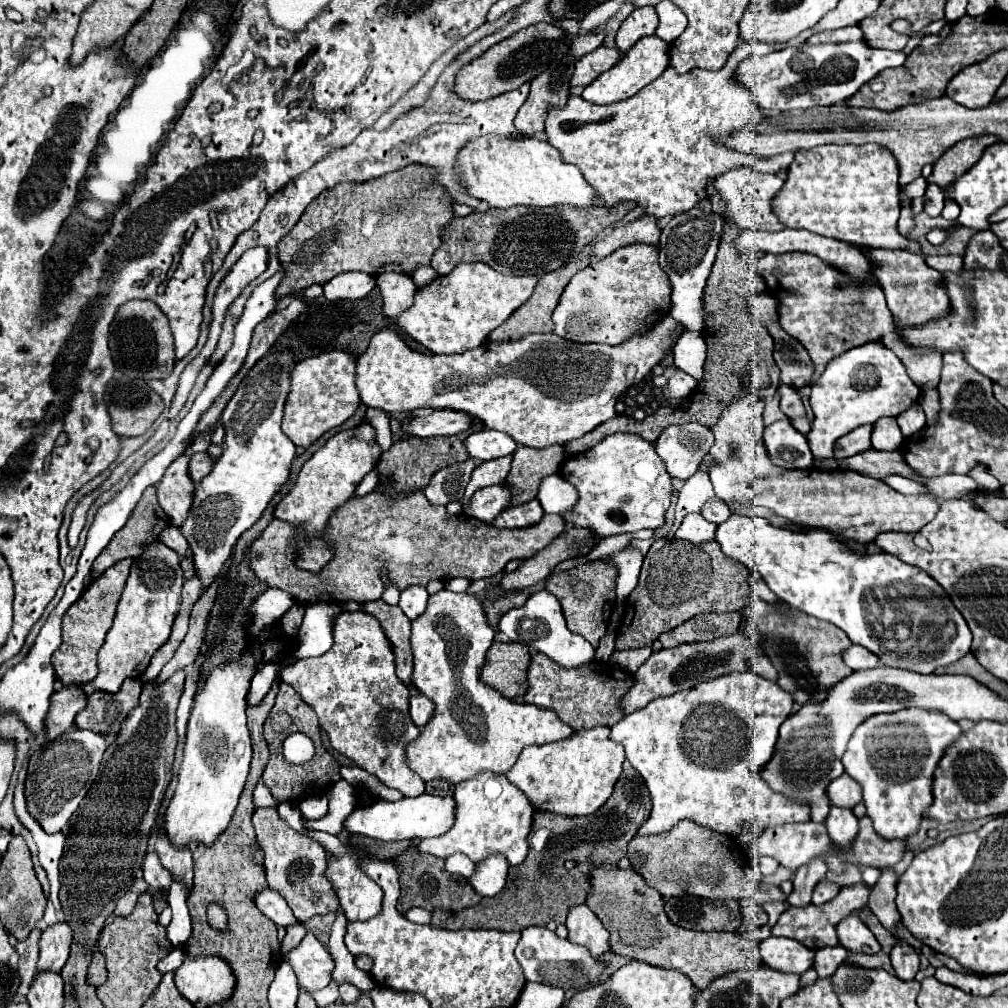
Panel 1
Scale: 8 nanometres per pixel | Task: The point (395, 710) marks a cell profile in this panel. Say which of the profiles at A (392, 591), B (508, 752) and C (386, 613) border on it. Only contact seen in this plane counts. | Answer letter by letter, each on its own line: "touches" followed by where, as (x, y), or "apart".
A: apart
B: touches (406, 758)
C: touches (390, 645)

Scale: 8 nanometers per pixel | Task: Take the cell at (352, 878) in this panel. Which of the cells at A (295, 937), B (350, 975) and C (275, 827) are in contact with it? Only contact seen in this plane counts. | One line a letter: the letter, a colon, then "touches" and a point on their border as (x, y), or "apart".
A: apart
B: touches (345, 914)
C: touches (332, 884)

